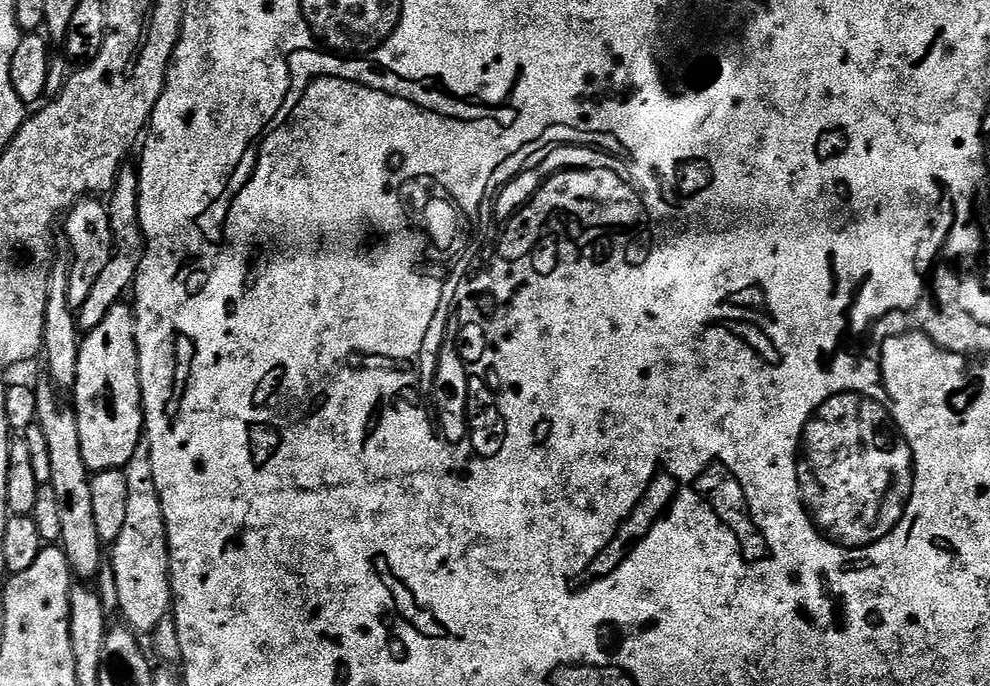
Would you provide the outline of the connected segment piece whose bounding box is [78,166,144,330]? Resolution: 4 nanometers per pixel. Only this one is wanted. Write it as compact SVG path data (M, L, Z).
M125 166L120 169L106 203L108 217L110 218L110 230L112 231L112 257L110 262L106 262L106 270L102 270L100 277L91 281L90 288L92 290L88 296L88 301L81 308L79 305L78 324L84 330L91 330L98 326L107 315L111 314L112 308L125 299L124 295L127 292L129 295L130 289L135 285L136 274L140 271L140 258L144 250L144 235L140 229L140 174L135 167Z

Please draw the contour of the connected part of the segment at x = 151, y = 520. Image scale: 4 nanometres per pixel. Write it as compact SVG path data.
M141 442L130 458L126 474L129 487L126 501L126 523L122 534L111 541L110 563L118 584L119 615L127 627L137 634L151 634L172 611L172 579L168 561L168 535L162 514L158 486L154 486L154 466L150 462L150 446Z

